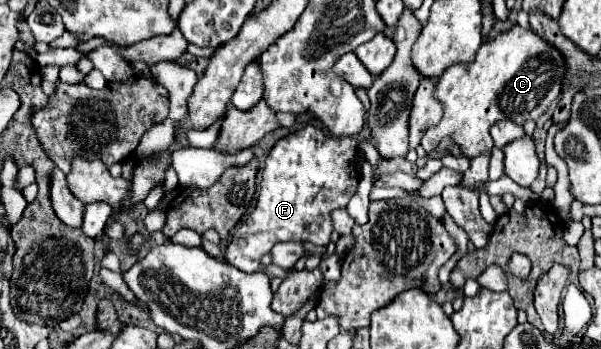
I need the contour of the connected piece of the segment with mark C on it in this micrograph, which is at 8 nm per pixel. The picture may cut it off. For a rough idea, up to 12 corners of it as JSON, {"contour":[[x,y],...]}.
{"contour":[[513,25],[437,81],[443,137],[467,157],[493,147],[499,119],[537,121],[561,95],[567,63]]}

